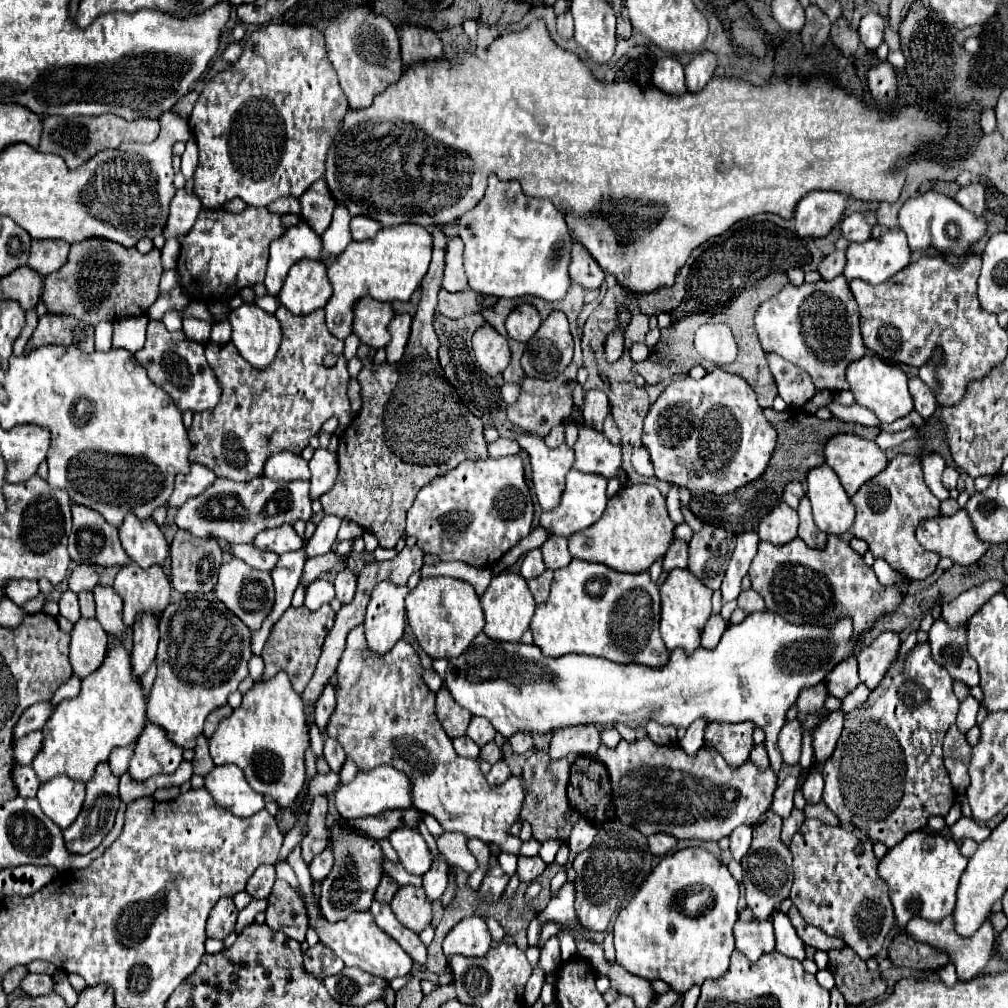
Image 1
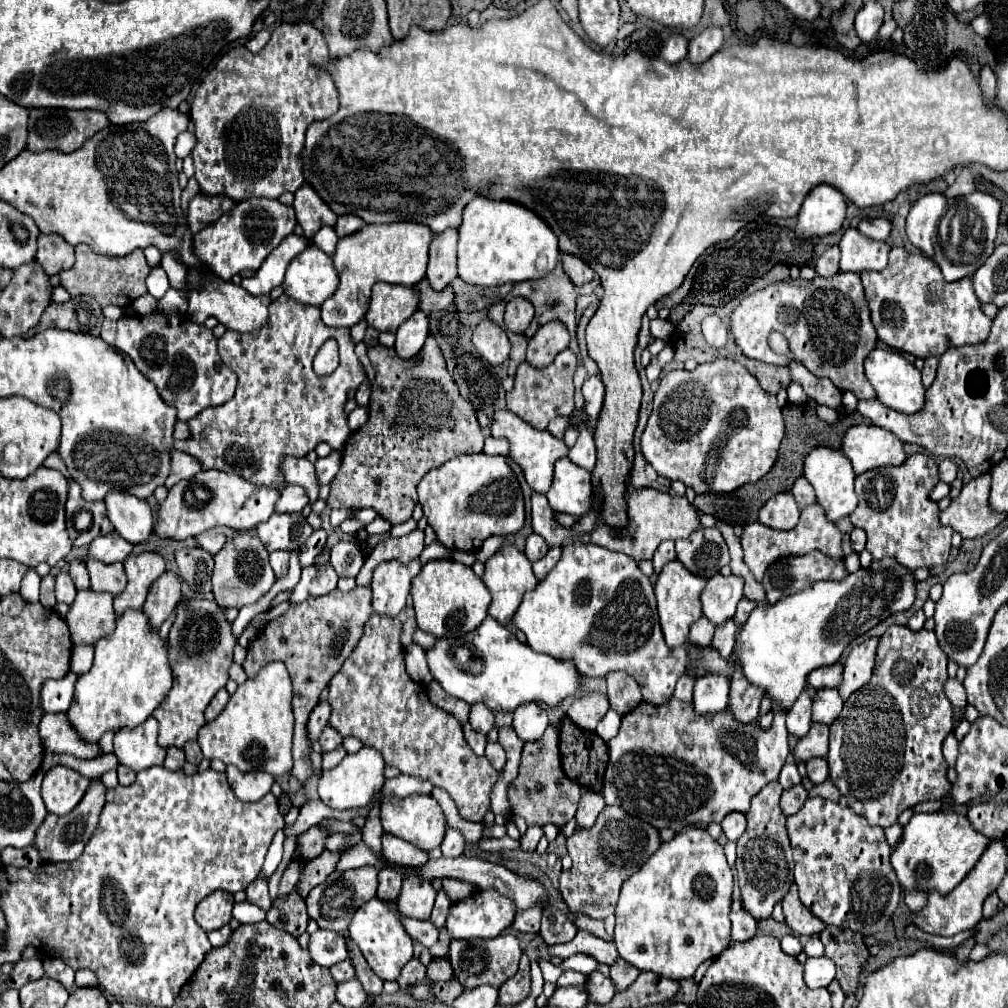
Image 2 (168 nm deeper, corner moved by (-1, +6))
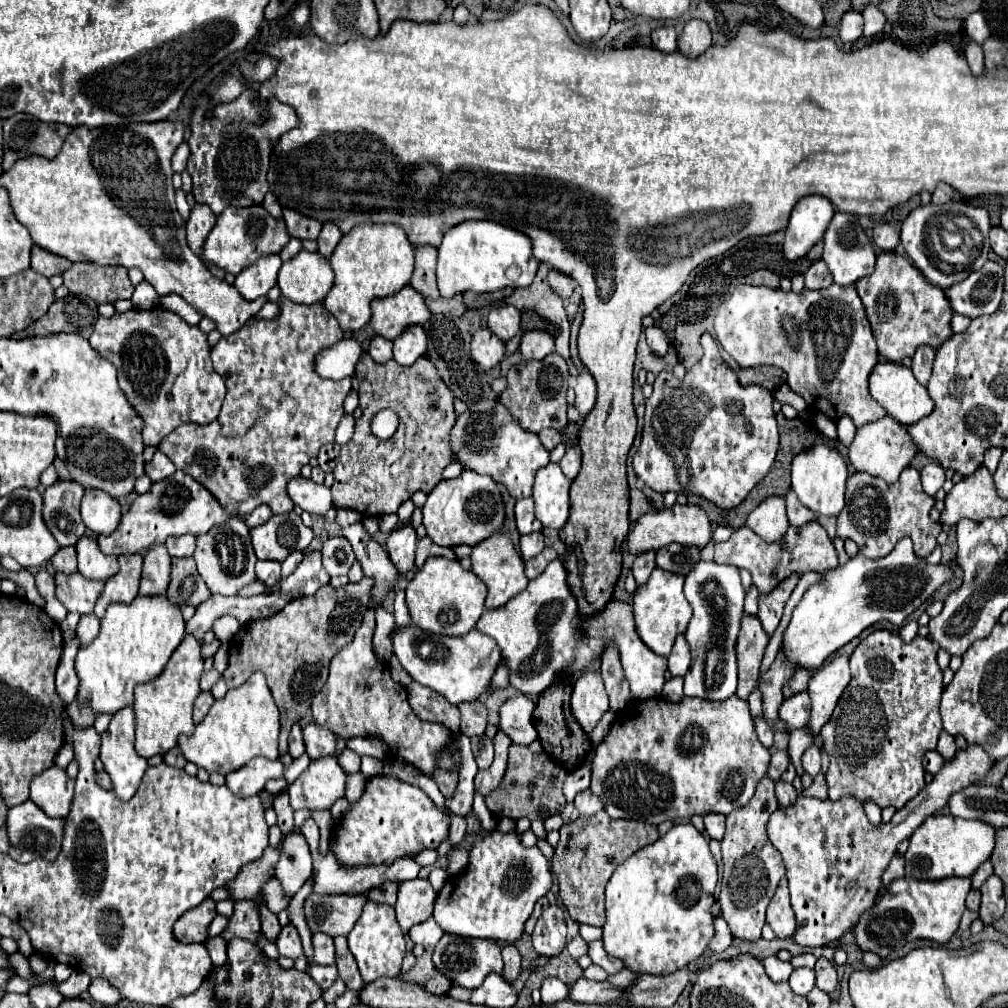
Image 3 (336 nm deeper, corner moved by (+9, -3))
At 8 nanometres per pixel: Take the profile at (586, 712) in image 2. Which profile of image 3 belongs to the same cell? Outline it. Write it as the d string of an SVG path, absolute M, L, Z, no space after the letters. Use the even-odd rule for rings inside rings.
M588 669L578 683L574 685L572 699L570 699L570 711L578 725L584 729L586 735L592 733L600 717L610 709L608 695L604 691L604 683L598 671Z

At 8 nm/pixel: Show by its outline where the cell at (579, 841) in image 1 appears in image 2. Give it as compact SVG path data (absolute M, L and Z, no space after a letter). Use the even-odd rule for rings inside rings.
M584 790L582 794L582 800L580 800L580 806L578 806L578 812L576 812L576 820L578 820L578 826L580 828L590 828L600 810L604 808L604 798L600 792L592 792L592 790Z

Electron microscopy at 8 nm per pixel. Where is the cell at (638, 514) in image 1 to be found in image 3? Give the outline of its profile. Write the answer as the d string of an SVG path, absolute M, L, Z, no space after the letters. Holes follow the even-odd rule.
M674 505L670 509L662 509L656 513L644 513L630 529L626 537L626 547L632 555L642 555L646 551L658 551L662 547L668 547L670 543L680 543L680 545L694 545L694 547L704 547L710 541L712 535L712 525L706 517L706 513L696 507L696 505Z

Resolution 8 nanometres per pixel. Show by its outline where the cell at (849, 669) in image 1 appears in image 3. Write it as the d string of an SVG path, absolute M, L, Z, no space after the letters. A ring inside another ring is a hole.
M796 671L792 675L792 679L788 681L788 685L784 687L784 697L792 697L796 693L802 693L808 689L808 683L812 679L812 673L810 671Z

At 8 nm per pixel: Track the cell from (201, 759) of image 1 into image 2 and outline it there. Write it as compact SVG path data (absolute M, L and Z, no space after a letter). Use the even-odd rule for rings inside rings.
M196 740L186 742L184 752L186 752L186 760L188 760L190 764L200 764L200 760L204 758L204 756L202 756L202 750L200 750L200 746L198 746Z

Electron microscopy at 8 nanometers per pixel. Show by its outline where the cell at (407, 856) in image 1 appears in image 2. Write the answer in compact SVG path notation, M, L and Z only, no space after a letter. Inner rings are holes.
M410 794L406 798L398 796L384 796L382 800L382 828L388 834L394 834L420 850L434 850L442 844L442 838L446 834L446 816L440 808L440 804L434 800L432 794Z

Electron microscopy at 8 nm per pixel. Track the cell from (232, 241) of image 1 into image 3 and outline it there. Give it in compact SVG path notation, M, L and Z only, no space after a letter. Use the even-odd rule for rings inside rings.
M262 205L252 207L226 207L202 245L202 259L220 267L226 273L238 275L242 269L254 265L260 257L280 253L290 241L284 219L274 219Z

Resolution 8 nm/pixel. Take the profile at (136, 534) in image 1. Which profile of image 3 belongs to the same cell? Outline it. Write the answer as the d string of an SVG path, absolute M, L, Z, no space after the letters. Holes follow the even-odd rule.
M86 491L80 515L90 531L96 535L110 535L118 529L122 519L120 503L104 491Z

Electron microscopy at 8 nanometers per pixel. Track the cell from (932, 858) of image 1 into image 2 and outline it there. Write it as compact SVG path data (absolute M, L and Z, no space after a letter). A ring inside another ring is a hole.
M954 810L914 814L904 826L904 838L894 848L890 860L902 888L918 888L922 892L938 888L940 894L948 894L972 870L988 842L988 836L976 830L964 814L956 814Z

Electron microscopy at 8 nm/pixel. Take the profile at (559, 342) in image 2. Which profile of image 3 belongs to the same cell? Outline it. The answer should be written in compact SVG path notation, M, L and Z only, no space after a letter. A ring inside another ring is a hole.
M526 331L520 343L520 355L524 361L542 361L554 351L554 337L546 331Z

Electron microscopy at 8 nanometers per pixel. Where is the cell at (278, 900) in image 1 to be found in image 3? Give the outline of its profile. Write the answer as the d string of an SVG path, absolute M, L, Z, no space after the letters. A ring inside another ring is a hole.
M292 923L282 927L280 935L276 937L276 947L278 947L280 957L296 959L302 955L302 941L300 941L300 935Z

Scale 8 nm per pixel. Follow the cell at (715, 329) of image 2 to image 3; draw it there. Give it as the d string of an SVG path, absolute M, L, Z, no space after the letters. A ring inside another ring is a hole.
M712 335L700 337L704 354L702 359L686 373L684 379L676 379L670 369L662 371L654 381L654 393L646 399L646 417L642 429L642 443L634 455L636 475L654 491L700 495L720 509L732 509L744 501L744 497L766 477L778 451L778 429L772 411L772 393L764 387L742 387L736 373L724 363Z

